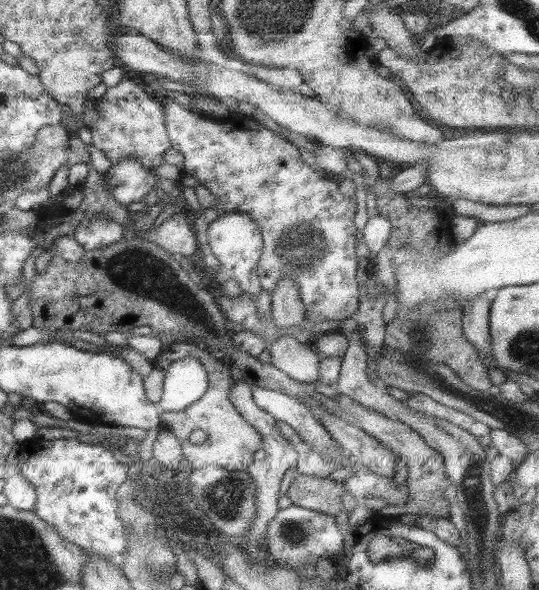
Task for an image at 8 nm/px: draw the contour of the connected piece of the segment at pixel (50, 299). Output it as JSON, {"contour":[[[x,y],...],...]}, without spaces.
{"contour":[[[125,237],[119,243],[107,245],[103,249],[83,251],[83,257],[75,263],[55,255],[47,261],[45,271],[35,273],[30,283],[24,286],[23,292],[27,290],[29,296],[31,325],[37,328],[45,328],[49,332],[91,329],[91,333],[95,335],[104,335],[107,331],[123,332],[147,325],[151,327],[153,336],[158,335],[165,341],[202,341],[212,349],[213,355],[226,362],[231,361],[231,365],[235,363],[241,371],[243,381],[251,388],[261,387],[278,391],[304,402],[307,406],[321,407],[348,425],[358,426],[349,415],[340,411],[334,399],[319,394],[314,389],[314,384],[293,381],[272,365],[262,363],[256,357],[238,350],[227,335],[229,322],[220,311],[213,295],[195,289],[193,281],[189,281],[187,273],[183,273],[183,269],[169,253],[144,238]]]}

